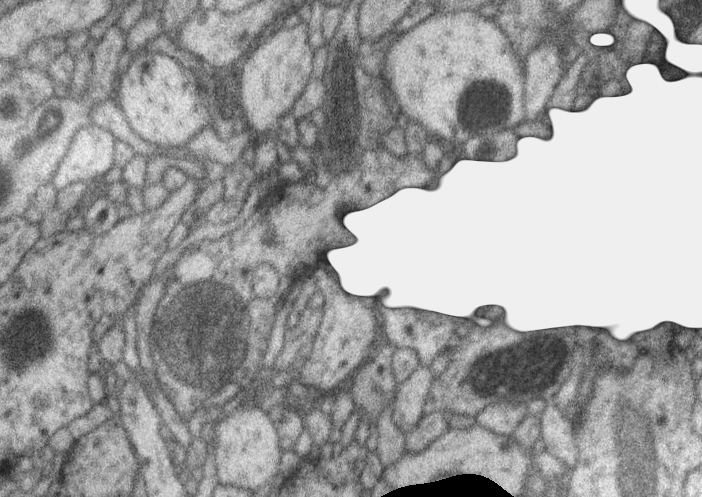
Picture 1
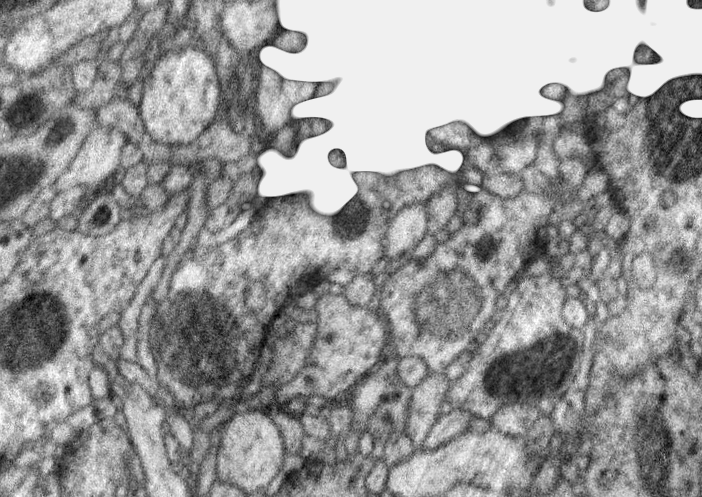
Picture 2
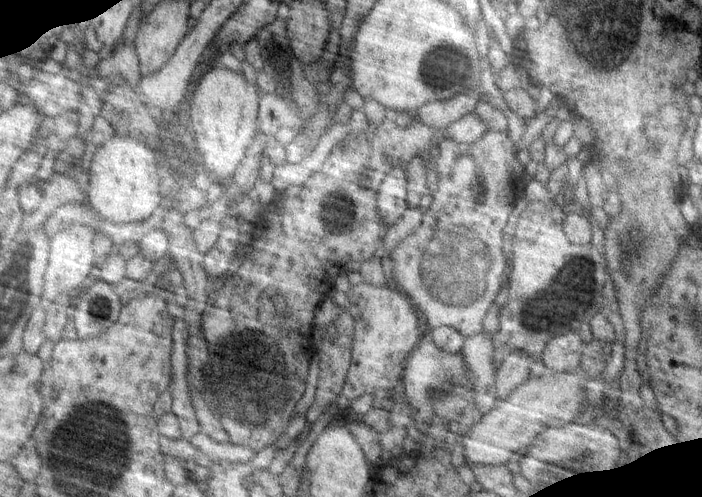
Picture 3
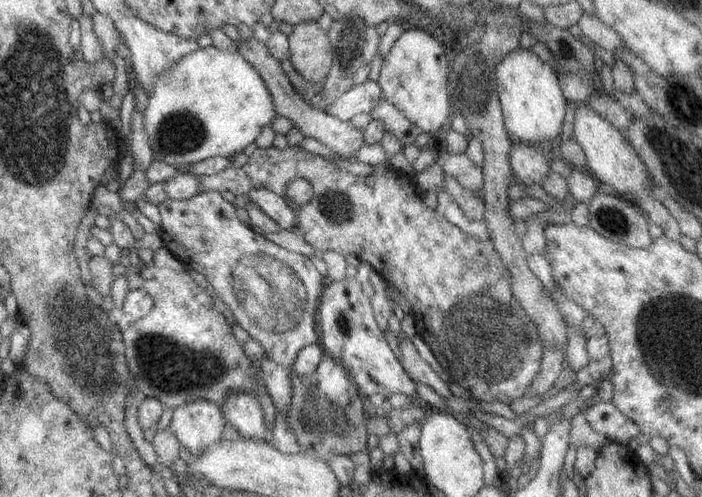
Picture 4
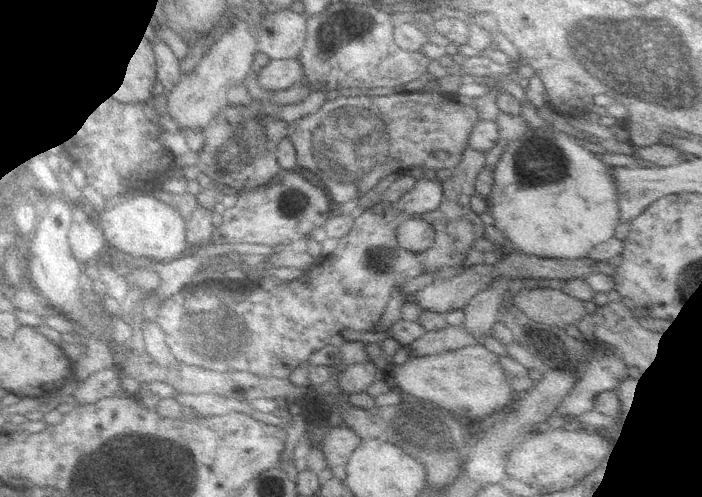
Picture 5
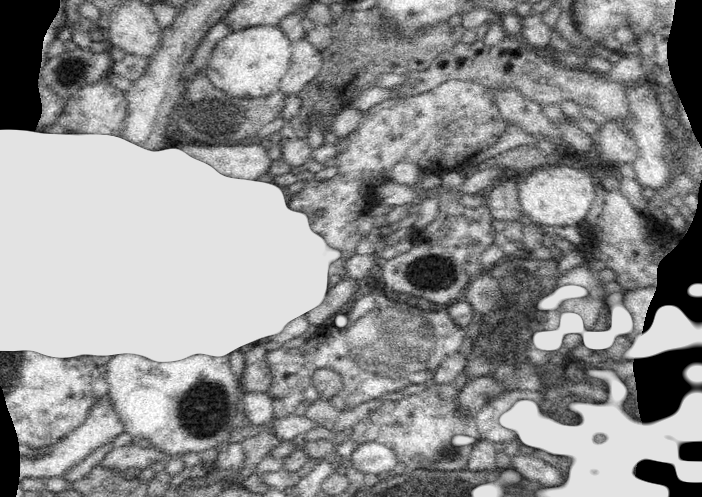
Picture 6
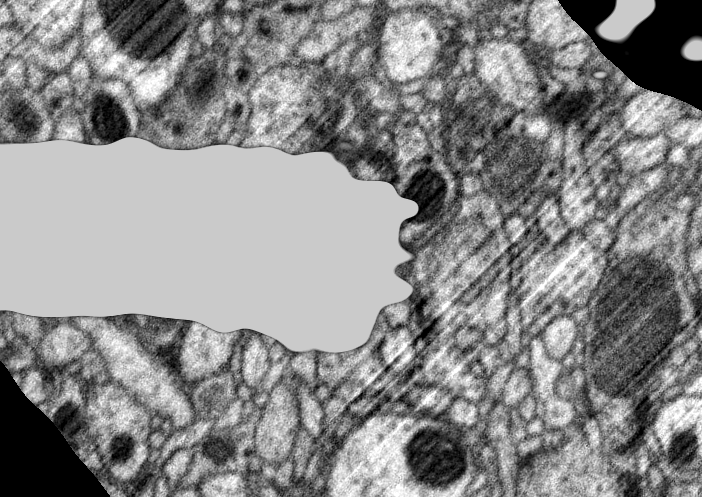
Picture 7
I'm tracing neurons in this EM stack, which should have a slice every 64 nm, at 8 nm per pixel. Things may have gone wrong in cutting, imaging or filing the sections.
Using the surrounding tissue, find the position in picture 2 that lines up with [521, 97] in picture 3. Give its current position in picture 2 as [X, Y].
[578, 172]

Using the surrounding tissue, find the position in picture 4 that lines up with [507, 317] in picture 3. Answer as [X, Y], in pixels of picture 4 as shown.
[246, 358]

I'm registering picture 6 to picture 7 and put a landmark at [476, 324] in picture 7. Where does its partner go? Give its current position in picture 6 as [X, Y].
[342, 382]

